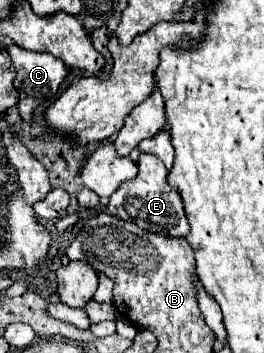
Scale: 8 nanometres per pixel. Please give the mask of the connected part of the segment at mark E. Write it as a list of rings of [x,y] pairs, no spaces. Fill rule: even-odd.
[[[141,153],[137,165],[139,165],[137,177],[125,181],[111,195],[111,201],[107,205],[109,213],[119,219],[133,221],[137,227],[153,231],[153,233],[161,233],[167,237],[185,237],[189,231],[189,223],[183,211],[183,199],[179,191],[167,183],[167,169],[151,153]]]

